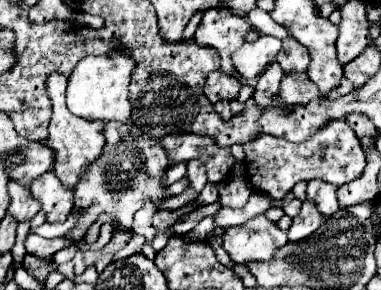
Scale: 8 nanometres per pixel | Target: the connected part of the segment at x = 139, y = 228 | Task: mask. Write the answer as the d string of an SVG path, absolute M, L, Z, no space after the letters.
M148 199L145 200L145 208L146 214L143 214L143 217L134 217L132 230L136 234L144 235L146 243L151 244L157 232L157 230L152 226L152 217L157 211L157 208Z

